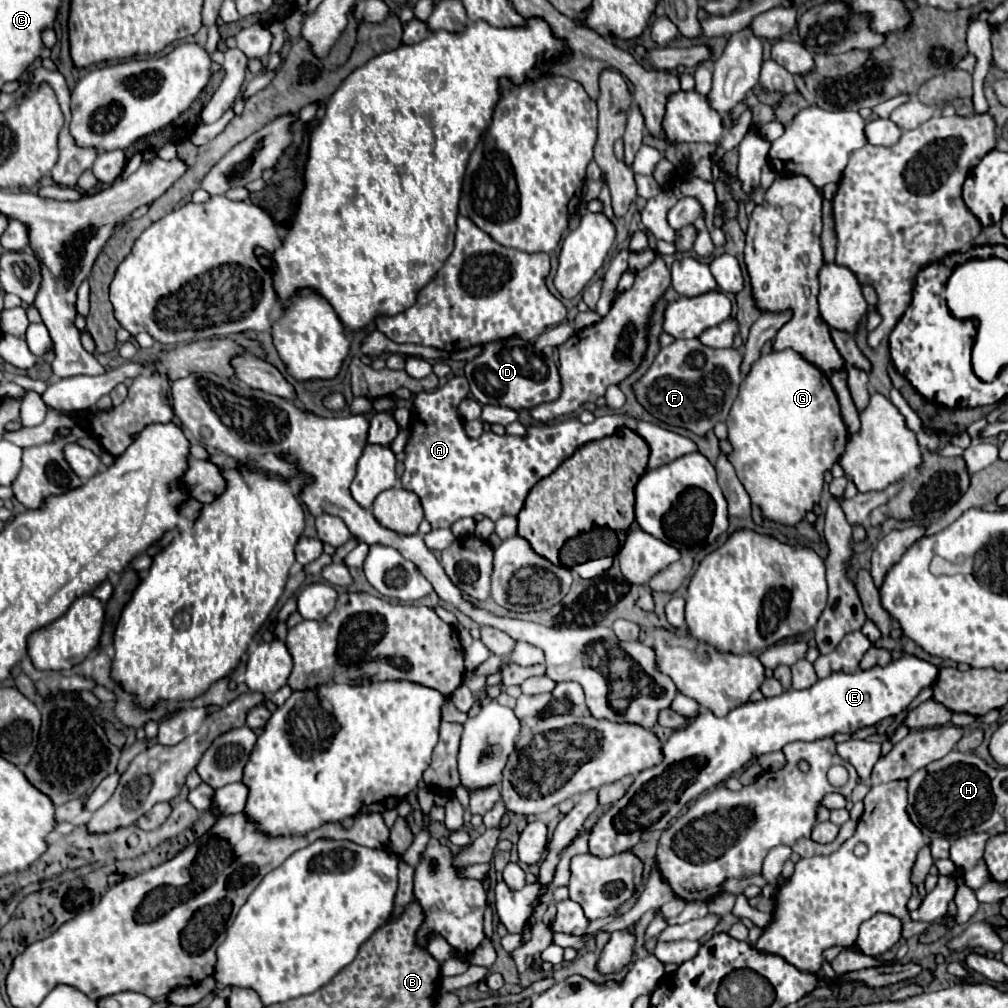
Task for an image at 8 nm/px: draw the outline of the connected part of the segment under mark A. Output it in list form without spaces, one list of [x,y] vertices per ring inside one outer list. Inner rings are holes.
[[[454,376],[434,392],[420,392],[413,398],[413,410],[418,416],[415,416],[415,422],[413,418],[404,448],[406,470],[402,474],[402,486],[420,496],[424,516],[432,528],[450,528],[456,520],[476,514],[484,514],[492,522],[502,516],[518,516],[526,494],[538,480],[552,474],[576,452],[576,448],[586,442],[612,436],[624,426],[642,436],[650,446],[648,470],[696,452],[696,444],[690,438],[638,420],[630,414],[606,414],[590,424],[582,424],[578,418],[568,418],[556,424],[526,426],[526,436],[498,436],[494,432],[486,432],[482,438],[470,438],[458,412],[460,402],[468,392],[468,380],[464,376]]]

